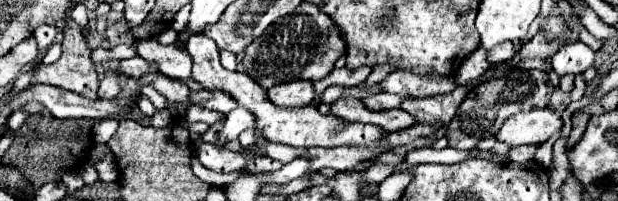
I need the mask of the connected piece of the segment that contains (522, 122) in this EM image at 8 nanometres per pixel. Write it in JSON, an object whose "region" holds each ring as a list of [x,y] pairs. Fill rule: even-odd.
{"region":[[[546,107],[540,111],[512,115],[510,119],[504,121],[502,129],[494,137],[510,147],[543,143],[537,149],[534,160],[549,168],[553,159],[553,145],[560,138],[560,127],[562,119],[552,109]]]}

